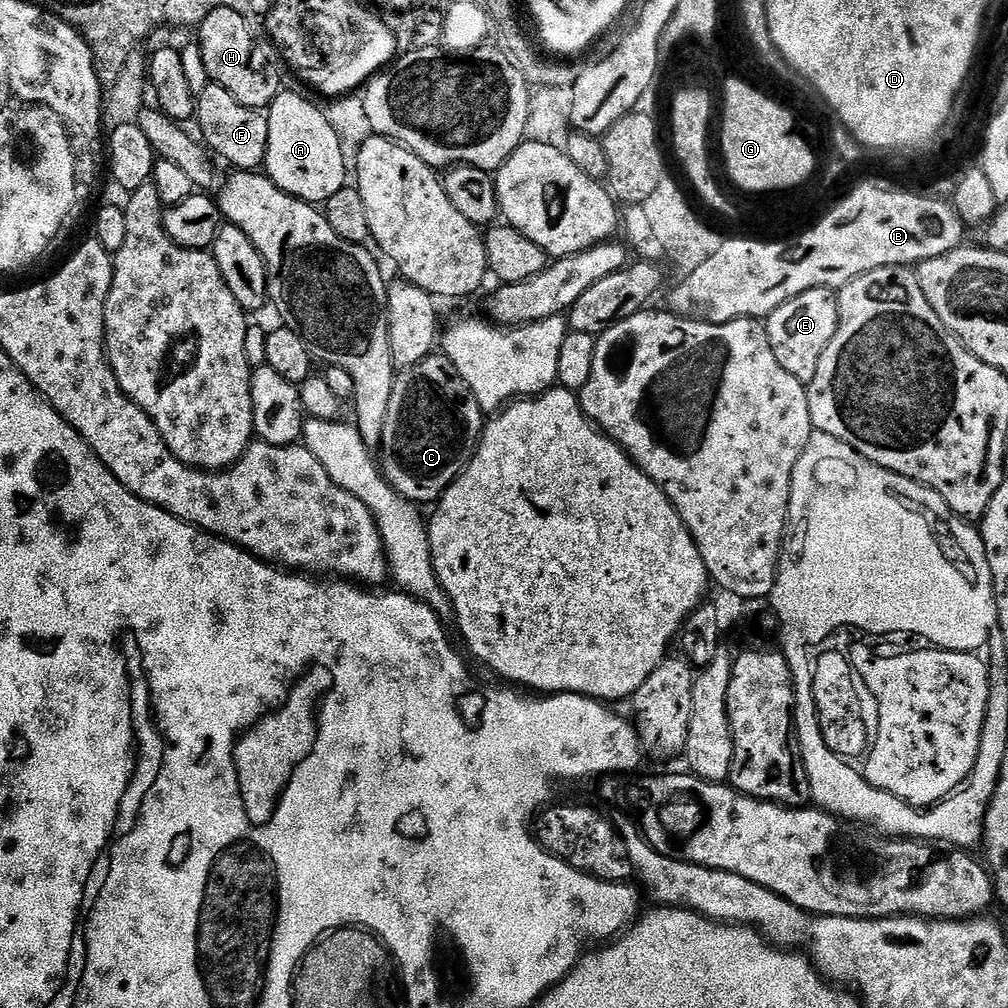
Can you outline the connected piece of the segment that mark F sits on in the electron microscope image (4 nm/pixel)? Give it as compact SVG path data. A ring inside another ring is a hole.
M210 82L200 96L196 97L194 120L195 123L200 123L199 135L203 143L221 161L224 159L226 163L233 164L231 166L233 169L241 172L255 172L263 165L268 153L270 126L267 115L261 109L242 106L242 102L238 102L238 98L230 94L230 90Z

